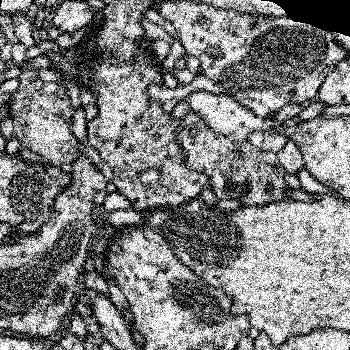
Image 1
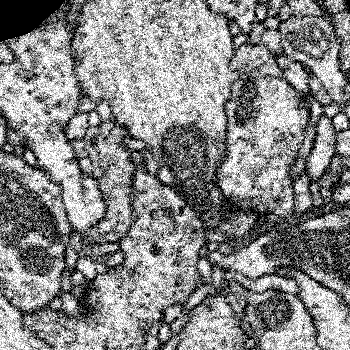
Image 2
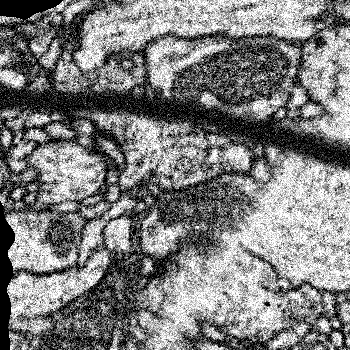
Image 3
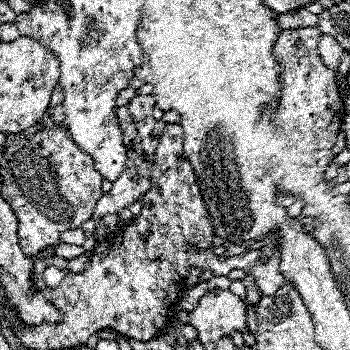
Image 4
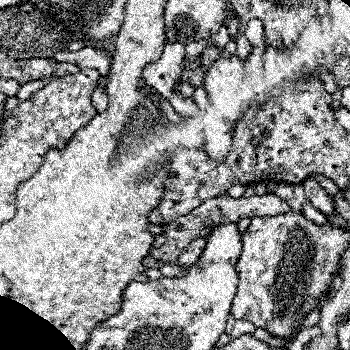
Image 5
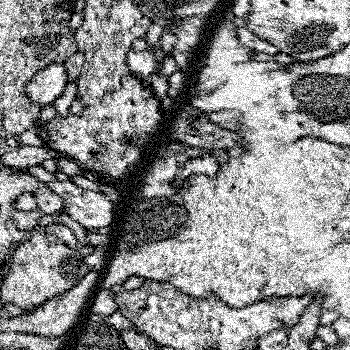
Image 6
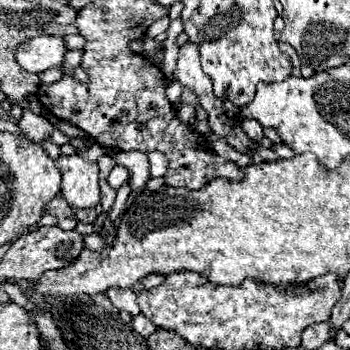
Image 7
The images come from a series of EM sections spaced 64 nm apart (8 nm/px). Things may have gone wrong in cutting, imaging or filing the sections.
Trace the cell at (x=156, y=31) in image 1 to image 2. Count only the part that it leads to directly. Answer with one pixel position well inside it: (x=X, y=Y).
(x=71, y=305)

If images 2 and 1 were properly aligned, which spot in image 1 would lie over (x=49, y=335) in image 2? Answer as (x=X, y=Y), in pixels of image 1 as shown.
(x=159, y=2)

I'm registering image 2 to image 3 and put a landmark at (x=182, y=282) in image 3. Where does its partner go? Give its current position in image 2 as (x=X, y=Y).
(x=263, y=189)

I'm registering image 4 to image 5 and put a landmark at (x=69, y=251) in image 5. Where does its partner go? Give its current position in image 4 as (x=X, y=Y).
(x=198, y=45)

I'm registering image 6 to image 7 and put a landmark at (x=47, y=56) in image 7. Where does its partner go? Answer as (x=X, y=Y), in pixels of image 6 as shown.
(x=53, y=82)

